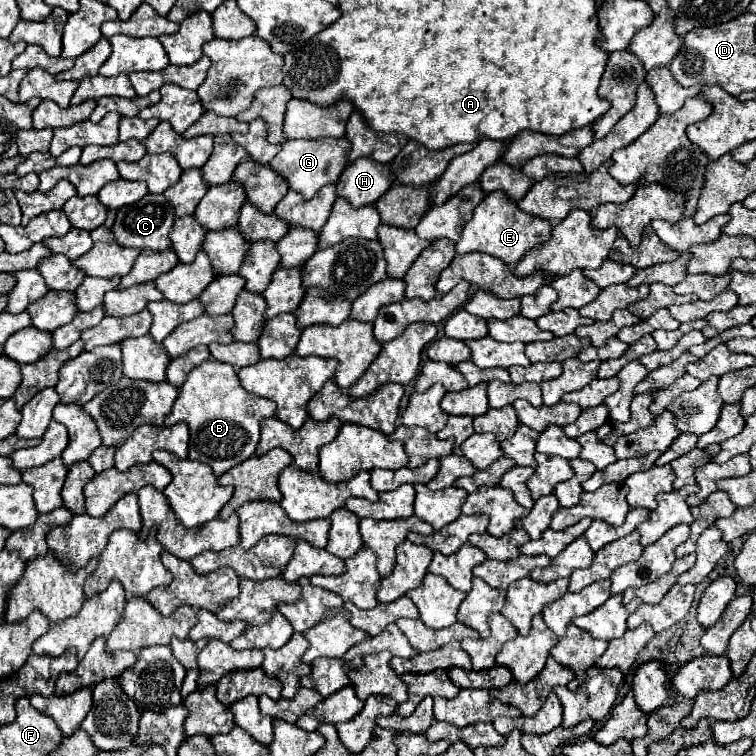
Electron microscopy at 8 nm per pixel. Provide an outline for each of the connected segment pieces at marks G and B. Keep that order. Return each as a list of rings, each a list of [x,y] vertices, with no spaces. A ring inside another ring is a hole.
[[[346,136],[338,140],[288,140],[286,144],[282,144],[282,150],[278,152],[278,156],[274,156],[270,166],[288,180],[292,190],[300,192],[304,198],[312,198],[322,186],[338,180],[338,176],[348,164],[348,150],[350,142],[346,140]]]
[[[208,358],[188,374],[184,386],[180,388],[180,396],[166,416],[166,426],[186,422],[190,426],[188,458],[212,466],[214,474],[220,476],[232,466],[254,456],[260,438],[260,422],[264,418],[272,418],[274,410],[274,402],[254,396],[242,388],[238,372],[232,364]]]

